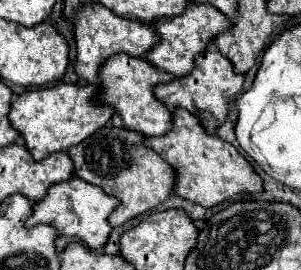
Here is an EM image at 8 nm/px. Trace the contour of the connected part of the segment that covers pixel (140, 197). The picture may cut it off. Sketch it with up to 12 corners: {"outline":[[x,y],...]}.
{"outline":[[104,126],[68,150],[74,174],[120,200],[110,226],[172,194],[144,136]]}

